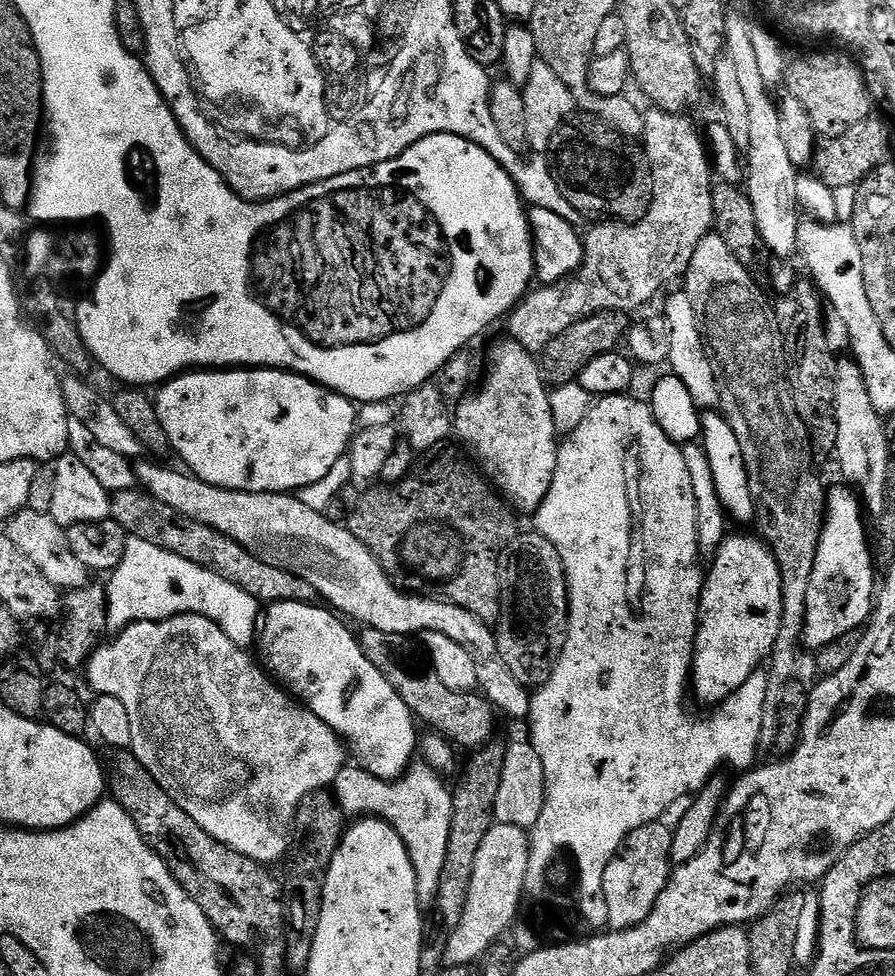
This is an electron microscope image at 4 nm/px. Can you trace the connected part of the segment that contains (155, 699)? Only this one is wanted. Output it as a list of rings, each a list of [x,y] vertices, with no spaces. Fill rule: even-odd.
[[[178,615],[172,616],[170,619],[157,620],[157,621],[140,621],[138,623],[129,624],[117,636],[113,639],[113,644],[102,644],[89,656],[86,667],[88,667],[88,680],[91,686],[95,689],[94,692],[97,695],[112,696],[118,698],[122,706],[125,706],[127,713],[130,717],[131,722],[131,744],[130,749],[131,755],[138,757],[139,761],[142,762],[142,766],[150,770],[151,776],[155,778],[160,786],[171,796],[171,800],[176,805],[181,806],[182,810],[186,811],[186,814],[190,815],[190,818],[194,818],[194,822],[198,822],[198,826],[202,826],[202,830],[206,830],[206,834],[210,834],[210,838],[214,838],[218,842],[222,842],[230,850],[234,850],[238,854],[242,854],[246,858],[250,858],[254,862],[263,864],[265,866],[271,866],[275,860],[280,860],[288,852],[288,831],[293,831],[294,821],[296,818],[296,812],[299,810],[300,803],[310,795],[312,792],[319,792],[327,789],[329,786],[335,785],[338,774],[343,768],[346,767],[346,760],[344,760],[344,752],[346,756],[346,748],[342,743],[341,737],[336,735],[336,731],[330,726],[326,726],[326,722],[322,722],[319,718],[310,711],[310,709],[301,706],[259,663],[255,664],[250,657],[247,656],[245,649],[233,642],[228,635],[212,620],[206,619],[202,615]]]

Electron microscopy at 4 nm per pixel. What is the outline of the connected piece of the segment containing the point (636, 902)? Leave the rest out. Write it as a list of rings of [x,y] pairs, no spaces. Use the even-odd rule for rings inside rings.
[[[653,822],[631,832],[624,846],[606,866],[604,901],[608,923],[613,929],[634,928],[654,910],[658,898],[668,889],[674,871],[672,863],[672,833],[664,822]]]

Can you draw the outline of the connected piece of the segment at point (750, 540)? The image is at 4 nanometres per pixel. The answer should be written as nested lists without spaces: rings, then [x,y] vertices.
[[[729,535],[724,543],[716,549],[711,557],[712,569],[707,569],[704,576],[704,589],[700,591],[700,627],[696,630],[696,650],[692,662],[692,670],[690,673],[690,684],[694,689],[694,696],[701,700],[707,706],[719,706],[723,700],[734,695],[743,684],[761,667],[760,663],[767,661],[772,655],[772,647],[778,638],[778,630],[782,622],[782,578],[780,577],[780,567],[778,562],[772,557],[772,550],[768,547],[763,539],[755,540],[752,536],[732,536]]]

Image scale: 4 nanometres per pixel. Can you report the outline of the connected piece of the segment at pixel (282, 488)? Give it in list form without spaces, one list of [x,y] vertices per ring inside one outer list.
[[[234,368],[231,370],[189,370],[181,375],[172,377],[171,380],[161,383],[155,393],[154,403],[156,413],[162,422],[162,426],[168,435],[168,442],[173,453],[184,459],[183,467],[191,475],[213,484],[219,488],[229,488],[239,492],[286,492],[296,494],[301,489],[310,487],[311,484],[319,482],[326,474],[330,473],[331,467],[339,460],[345,459],[350,445],[357,431],[356,408],[353,401],[337,392],[331,392],[323,388],[315,380],[309,380],[306,376],[298,376],[295,372],[285,372],[279,368]]]

